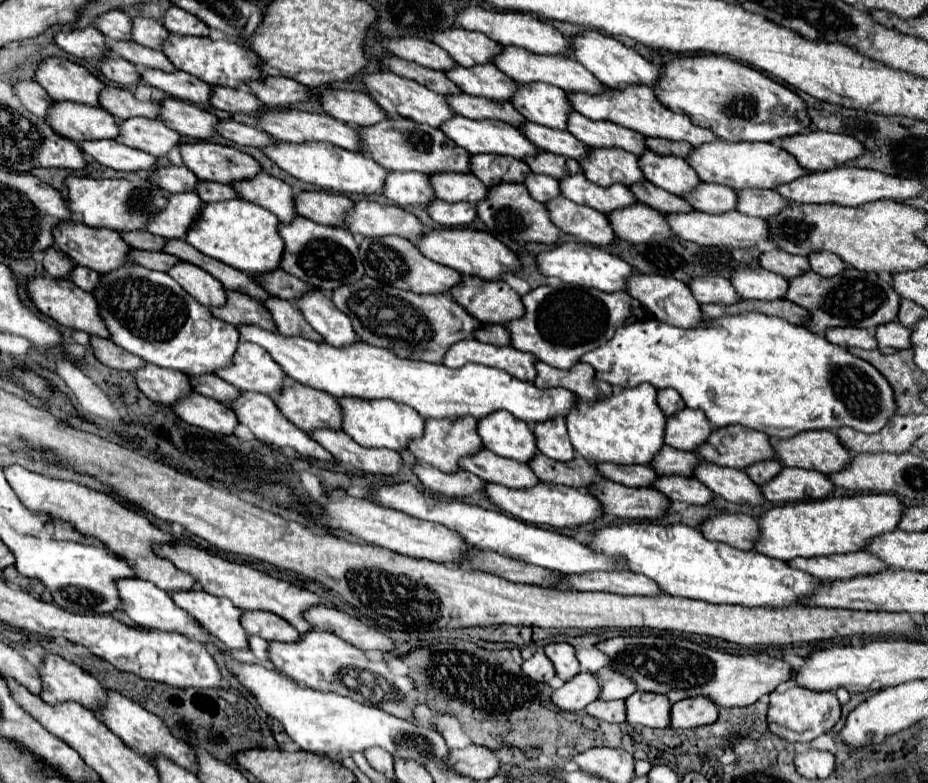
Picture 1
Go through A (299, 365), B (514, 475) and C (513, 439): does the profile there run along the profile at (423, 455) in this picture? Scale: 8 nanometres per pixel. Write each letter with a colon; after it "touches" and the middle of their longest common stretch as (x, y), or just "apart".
A: touches (452, 418)
B: touches (469, 456)
C: touches (479, 434)

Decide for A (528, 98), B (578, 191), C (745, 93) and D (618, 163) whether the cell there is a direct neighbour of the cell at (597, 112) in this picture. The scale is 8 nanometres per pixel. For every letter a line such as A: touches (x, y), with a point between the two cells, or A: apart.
A: touches (571, 103)
B: apart
C: touches (684, 114)
D: apart

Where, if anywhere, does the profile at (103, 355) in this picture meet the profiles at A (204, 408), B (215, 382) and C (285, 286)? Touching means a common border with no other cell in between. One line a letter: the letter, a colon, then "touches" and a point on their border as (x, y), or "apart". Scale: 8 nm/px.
A: apart
B: apart
C: apart

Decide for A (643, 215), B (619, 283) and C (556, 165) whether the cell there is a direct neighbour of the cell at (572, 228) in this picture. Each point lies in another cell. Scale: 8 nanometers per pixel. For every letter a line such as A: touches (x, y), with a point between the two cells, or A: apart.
A: touches (612, 227)
B: touches (589, 243)
C: apart

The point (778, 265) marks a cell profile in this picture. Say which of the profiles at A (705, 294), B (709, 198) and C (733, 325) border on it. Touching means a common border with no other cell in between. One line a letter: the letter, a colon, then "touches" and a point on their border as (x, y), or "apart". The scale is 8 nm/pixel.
A: apart
B: apart
C: apart

